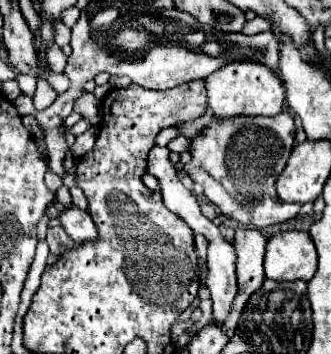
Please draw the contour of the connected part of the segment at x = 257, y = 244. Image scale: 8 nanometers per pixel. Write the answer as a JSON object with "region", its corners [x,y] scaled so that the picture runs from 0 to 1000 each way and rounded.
{"region":[[[746,641],[710,647],[710,686],[704,692],[716,709],[722,822],[716,822],[716,839],[698,862],[686,901],[674,907],[680,929],[710,929],[752,833],[764,822],[776,822],[776,811],[789,811],[789,799],[801,788],[801,777],[795,777],[795,720],[801,720],[795,692],[801,686],[807,686],[807,675],[770,647],[746,647]]]}

